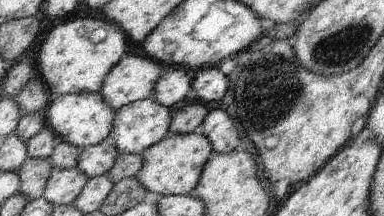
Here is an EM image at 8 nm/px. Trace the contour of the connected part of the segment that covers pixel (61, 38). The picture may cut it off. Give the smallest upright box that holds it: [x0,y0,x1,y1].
[35,18,127,94]

